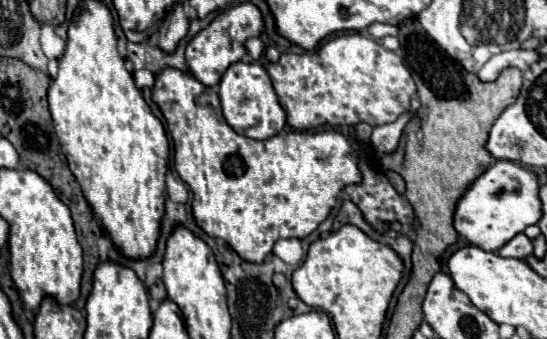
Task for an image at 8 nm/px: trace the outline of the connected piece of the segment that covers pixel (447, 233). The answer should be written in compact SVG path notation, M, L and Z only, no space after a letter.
M406 19L404 23L398 25L400 29L400 49L402 49L402 61L404 65L410 69L412 79L418 87L418 99L420 99L420 111L418 111L418 121L420 125L416 129L408 127L406 135L402 135L398 151L392 157L402 157L402 165L398 165L400 161L396 159L396 165L382 165L384 169L396 171L404 177L406 181L406 199L412 203L416 219L414 219L414 227L418 229L426 229L422 235L426 237L426 241L430 243L430 253L434 255L442 255L438 251L444 249L454 243L458 239L458 233L452 227L452 215L454 215L454 207L456 201L460 199L460 195L468 189L468 185L482 175L492 163L492 155L488 155L488 151L484 151L484 139L488 139L488 131L492 127L492 123L496 121L496 115L500 115L500 111L508 105L512 105L516 101L516 95L520 93L522 87L522 71L516 67L506 67L502 69L502 73L498 75L496 81L480 81L476 75L468 73L458 61L452 61L428 35L426 31L420 27L420 23L416 19Z

